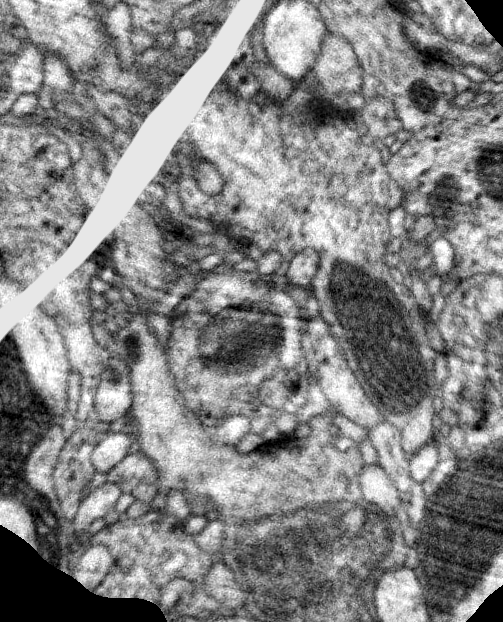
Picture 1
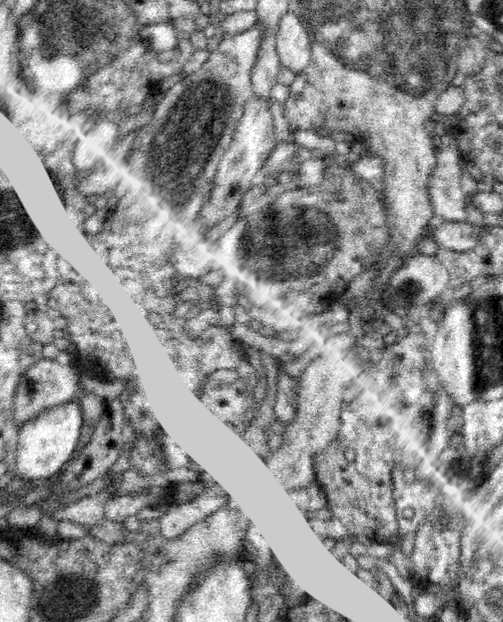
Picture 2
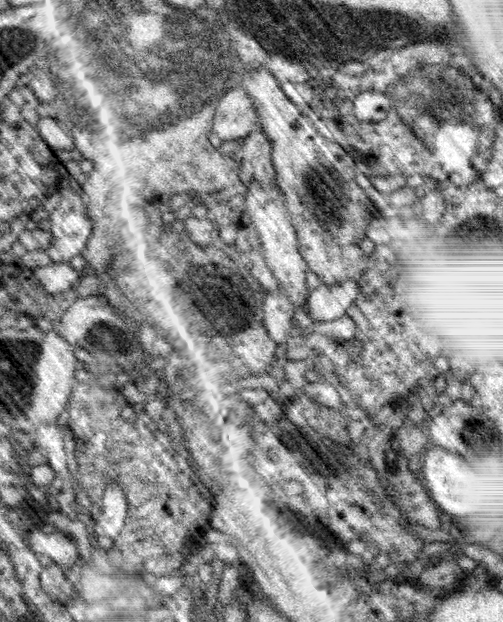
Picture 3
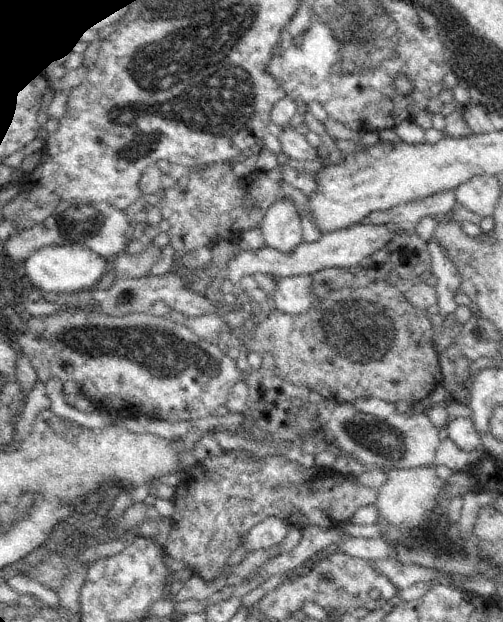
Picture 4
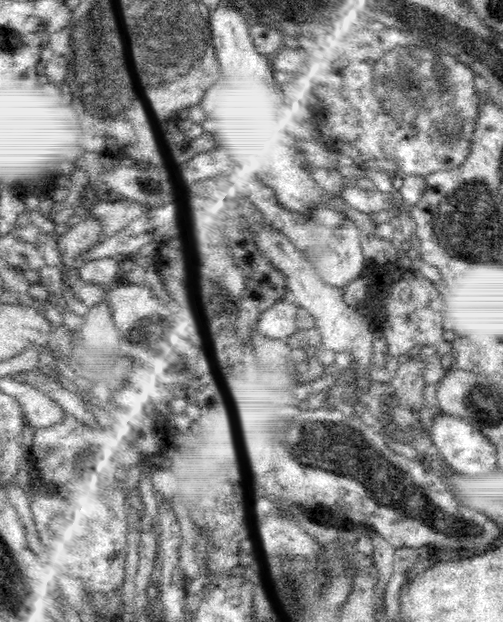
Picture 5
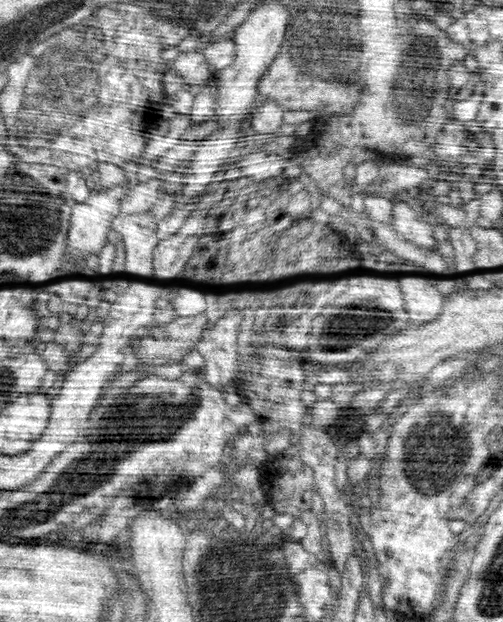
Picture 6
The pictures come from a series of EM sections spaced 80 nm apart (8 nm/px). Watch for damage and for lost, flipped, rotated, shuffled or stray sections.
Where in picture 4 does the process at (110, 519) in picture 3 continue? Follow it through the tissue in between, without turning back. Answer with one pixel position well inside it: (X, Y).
(272, 530)

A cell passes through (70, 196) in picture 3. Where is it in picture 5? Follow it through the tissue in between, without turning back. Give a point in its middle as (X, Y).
(116, 214)

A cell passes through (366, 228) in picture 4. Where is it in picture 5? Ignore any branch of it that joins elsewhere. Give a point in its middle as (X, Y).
(342, 330)

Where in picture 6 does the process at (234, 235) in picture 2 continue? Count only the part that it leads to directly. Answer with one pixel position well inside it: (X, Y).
(187, 303)

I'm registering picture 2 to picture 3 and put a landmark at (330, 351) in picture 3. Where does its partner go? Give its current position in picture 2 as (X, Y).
(180, 298)

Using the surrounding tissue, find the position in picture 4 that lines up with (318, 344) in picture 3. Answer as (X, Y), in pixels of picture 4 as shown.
(256, 281)

